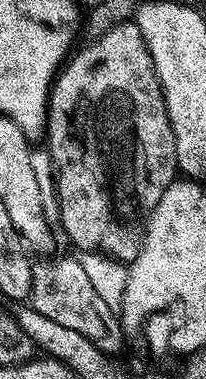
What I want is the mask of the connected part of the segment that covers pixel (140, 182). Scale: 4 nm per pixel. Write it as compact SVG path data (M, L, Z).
M125 22L114 26L88 43L92 44L86 45L80 53L77 51L61 67L48 98L46 149L52 159L52 171L54 179L56 178L56 200L60 203L60 224L64 227L69 242L81 253L100 253L102 256L112 257L115 261L130 262L138 254L140 235L145 231L149 216L158 206L164 191L177 179L174 130L171 129L170 118L167 116L167 106L164 105L163 90L160 88L159 76L155 72L155 64L143 40L142 31L136 23Z

